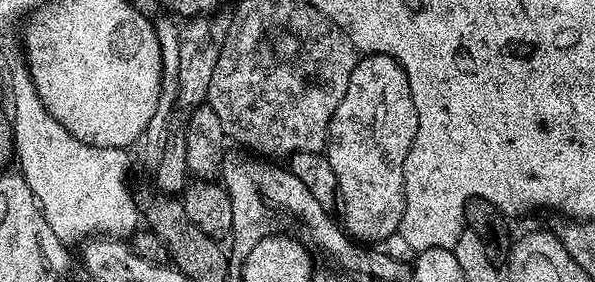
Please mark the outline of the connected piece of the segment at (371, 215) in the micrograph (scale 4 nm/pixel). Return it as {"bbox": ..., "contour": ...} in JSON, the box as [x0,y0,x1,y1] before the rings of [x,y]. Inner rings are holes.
{"bbox":[325,55,417,245],"contour":[[[363,55],[356,62],[349,89],[341,97],[341,105],[333,113],[327,130],[325,154],[337,179],[338,222],[352,239],[363,245],[382,244],[385,237],[396,234],[405,213],[405,185],[403,170],[405,157],[417,133],[417,113],[409,93],[409,81],[403,66],[392,55]]]}

